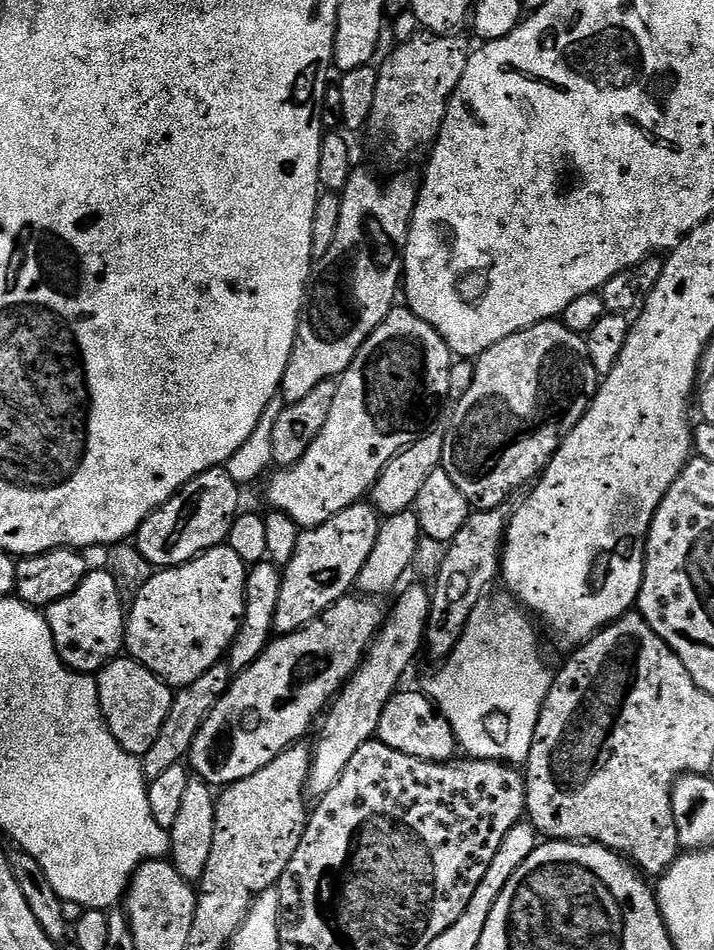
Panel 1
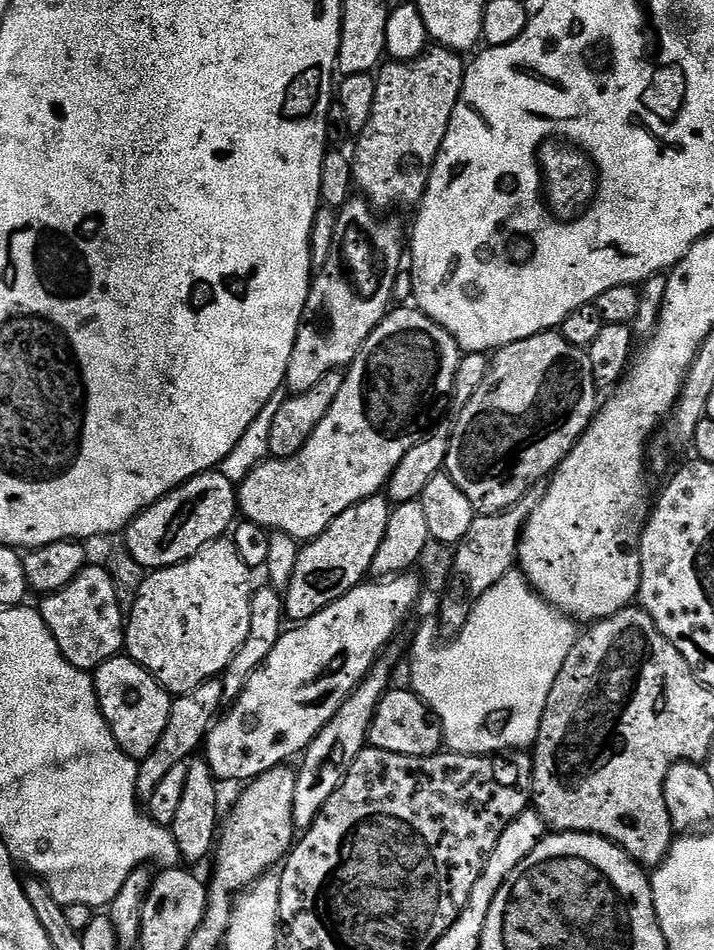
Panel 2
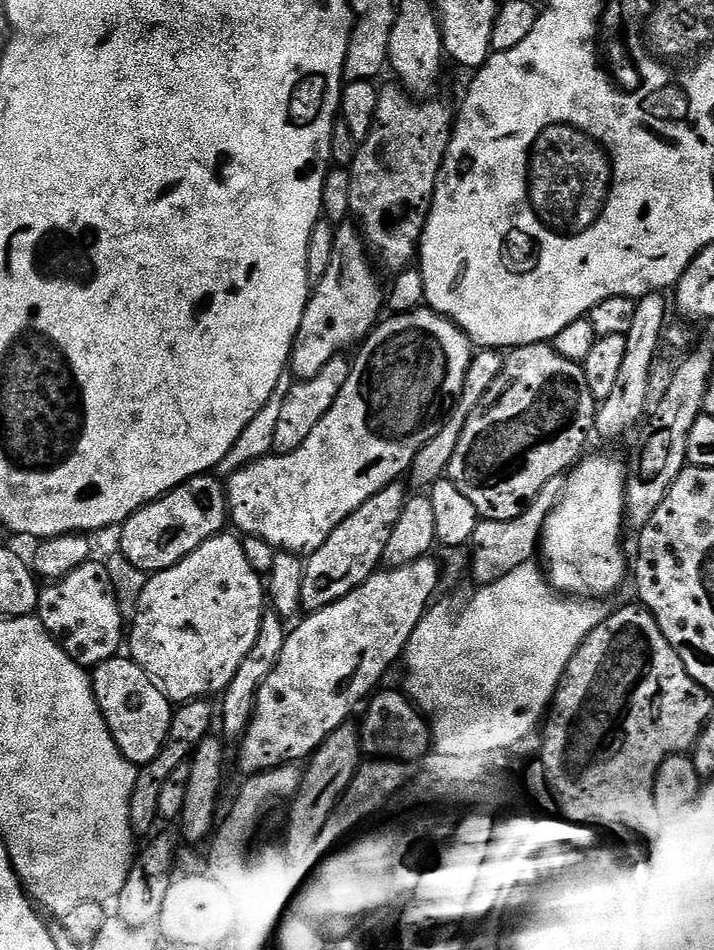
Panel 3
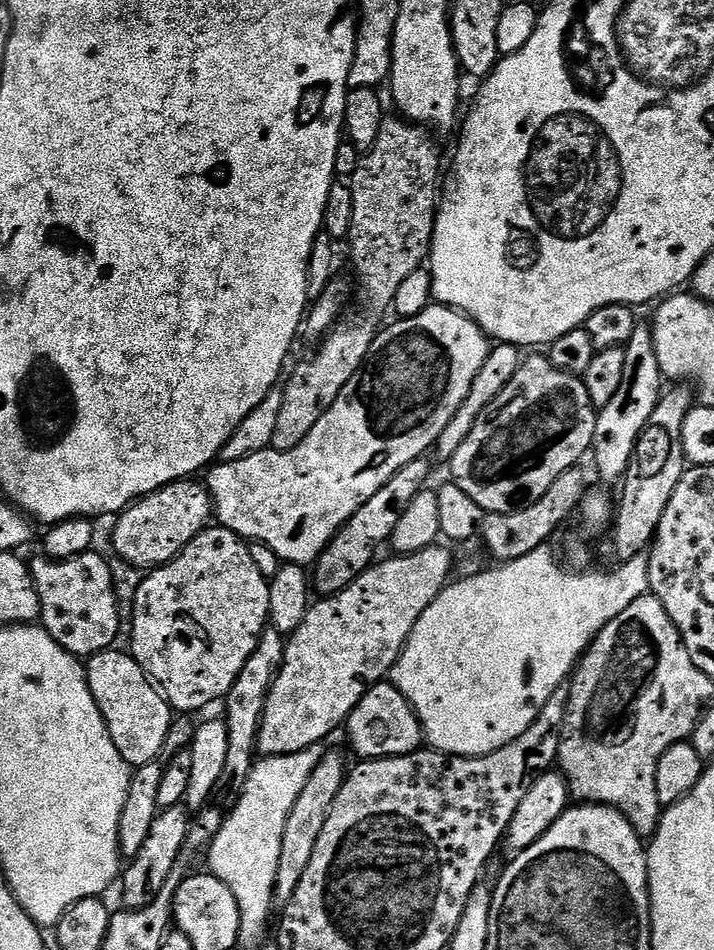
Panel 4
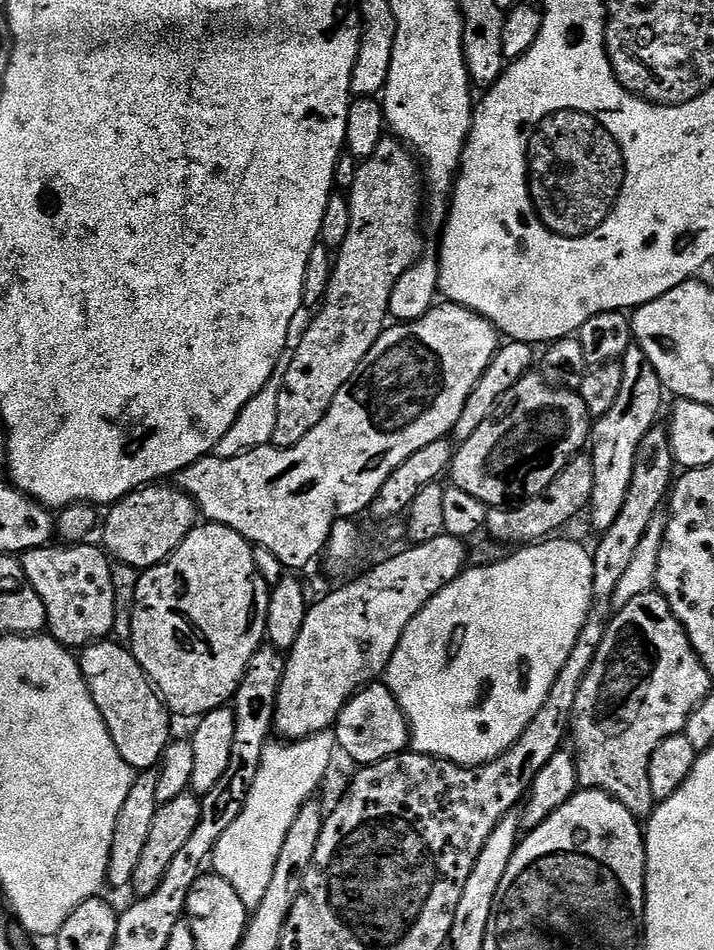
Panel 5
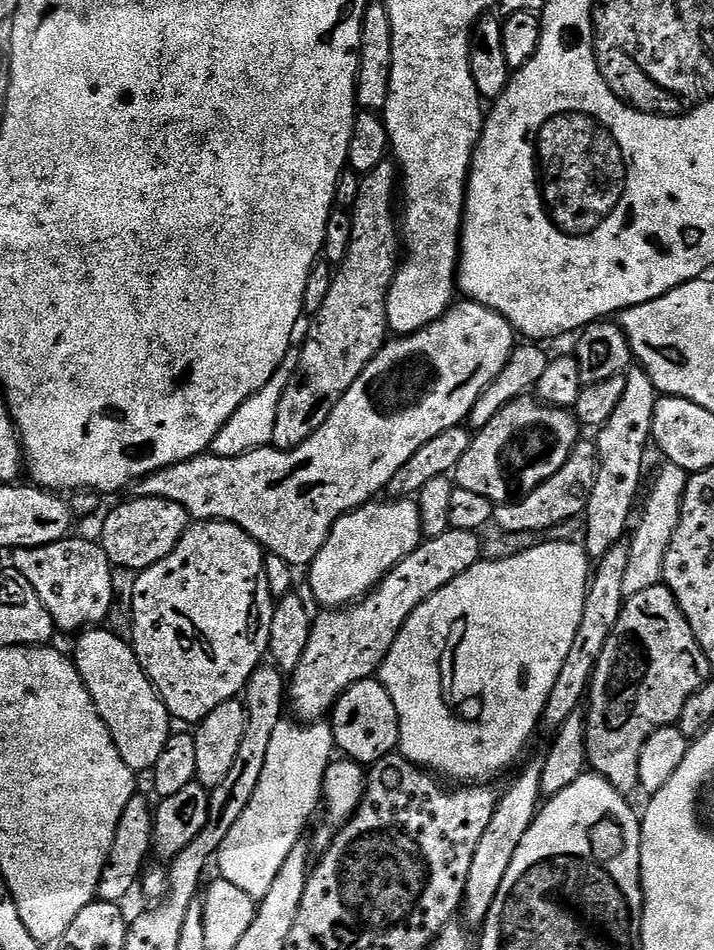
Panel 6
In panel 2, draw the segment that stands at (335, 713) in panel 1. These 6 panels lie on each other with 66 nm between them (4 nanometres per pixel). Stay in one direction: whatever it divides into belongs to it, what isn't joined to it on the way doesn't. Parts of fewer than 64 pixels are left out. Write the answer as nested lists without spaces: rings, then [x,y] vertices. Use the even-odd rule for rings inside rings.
[[[387,658],[376,661],[366,678],[342,702],[338,714],[326,722],[324,729],[310,742],[310,746],[304,753],[298,764],[296,785],[294,786],[294,822],[297,829],[306,830],[318,818],[322,806],[330,802],[330,794],[342,786],[354,758],[368,744],[368,731],[370,722],[378,710],[378,702],[382,702],[384,693],[389,691],[392,680],[392,664]]]

